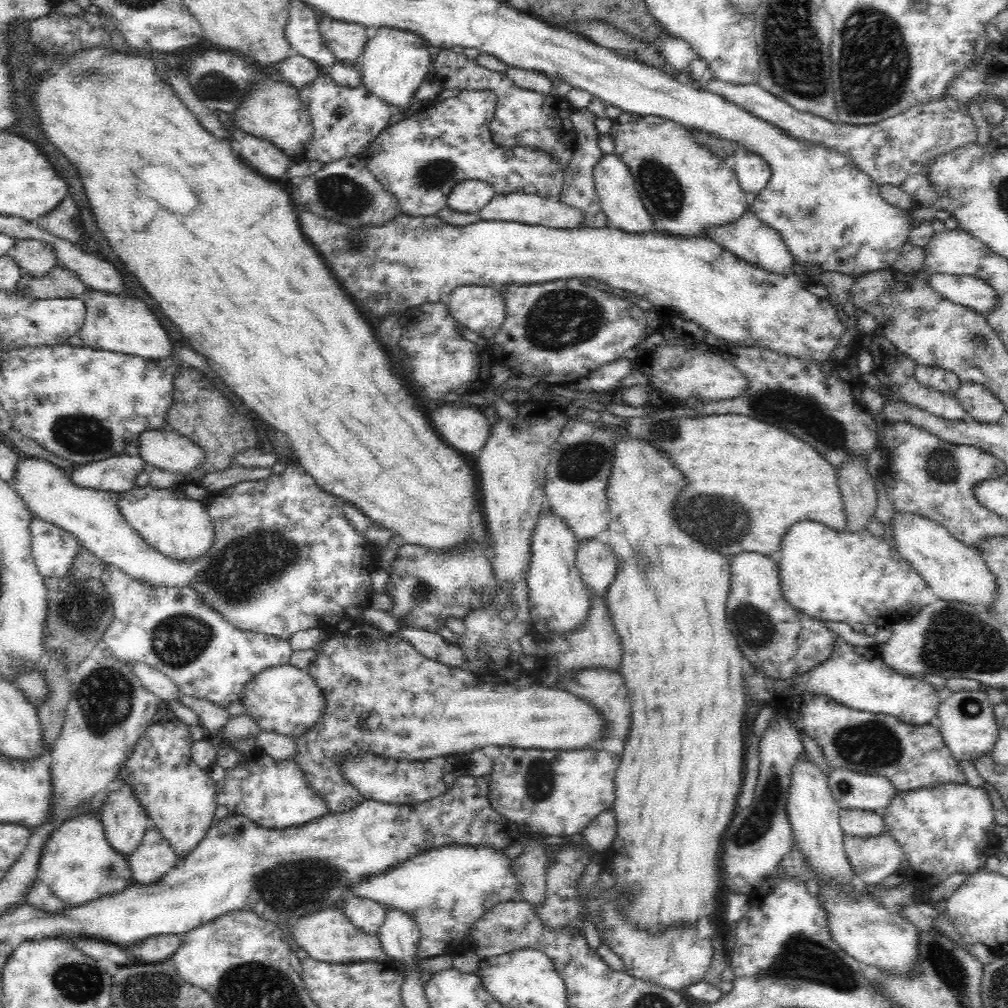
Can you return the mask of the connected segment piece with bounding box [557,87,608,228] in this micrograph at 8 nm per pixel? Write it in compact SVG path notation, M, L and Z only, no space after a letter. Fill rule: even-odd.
M572 87L571 90L565 96L566 102L572 106L574 112L571 114L571 124L573 124L573 130L576 131L578 144L576 144L576 150L574 150L574 156L565 170L565 178L563 181L563 188L560 191L558 200L566 206L570 206L575 210L578 210L583 215L583 224L576 226L580 227L608 227L608 220L602 211L598 195L594 190L593 184L593 171L595 166L603 158L602 148L600 148L601 134L596 129L596 115L593 115L587 106L592 100L592 95L587 90L581 88Z

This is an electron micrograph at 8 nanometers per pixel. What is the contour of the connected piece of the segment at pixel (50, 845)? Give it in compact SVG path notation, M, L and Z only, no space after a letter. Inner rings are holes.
M93 807L90 812L78 811L53 832L44 847L37 878L48 885L56 898L72 908L80 908L136 884L127 856L110 846L100 814Z

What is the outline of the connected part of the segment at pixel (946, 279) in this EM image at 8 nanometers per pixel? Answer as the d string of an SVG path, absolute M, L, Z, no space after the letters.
M932 274L928 282L942 298L978 314L988 314L996 306L996 292L981 279L958 274Z

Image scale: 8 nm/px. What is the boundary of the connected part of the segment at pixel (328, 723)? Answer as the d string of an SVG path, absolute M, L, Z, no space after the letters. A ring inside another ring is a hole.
M372 626L372 630L356 630L354 628L348 629L344 634L338 632L334 634L332 638L328 638L324 644L316 651L316 656L310 662L307 671L316 685L322 690L324 700L324 710L322 710L322 716L316 720L316 724L312 726L310 730L306 730L304 734L294 738L294 760L296 765L302 771L304 779L308 781L308 785L312 787L312 790L316 792L318 797L322 798L322 801L326 803L326 811L328 814L340 814L351 811L356 808L362 801L365 800L364 796L360 794L357 788L354 788L353 784L344 776L342 772L342 762L344 760L358 760L359 756L376 756L387 758L387 760L394 760L395 762L420 762L431 761L438 757L456 756L456 754L466 754L469 752L477 751L484 748L484 746L500 746L500 747L514 747L514 748L548 748L548 750L574 750L582 749L586 744L592 742L592 740L602 740L602 734L604 734L604 726L606 721L602 719L602 715L598 711L594 710L594 707L588 705L587 700L581 700L577 698L571 692L561 689L542 688L542 686L533 685L531 688L524 688L520 690L517 685L503 684L503 685L491 685L486 684L484 681L477 682L476 676L470 671L465 671L462 668L446 666L440 662L428 659L424 655L420 655L418 650L414 649L414 646L410 645L408 641L404 641L400 637L399 632L389 634L381 630L380 627Z

